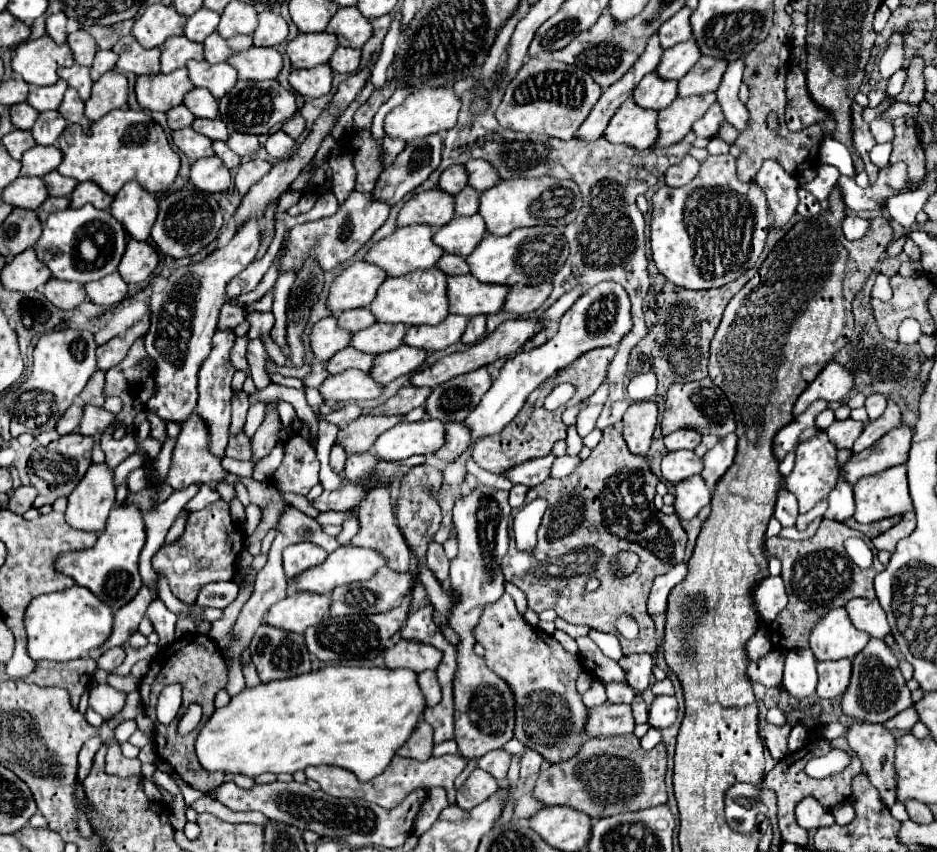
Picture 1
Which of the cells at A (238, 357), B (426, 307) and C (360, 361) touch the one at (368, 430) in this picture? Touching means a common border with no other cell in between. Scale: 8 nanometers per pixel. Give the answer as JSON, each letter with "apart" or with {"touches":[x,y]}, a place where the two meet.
{"A":"apart","B":"apart","C":"apart"}

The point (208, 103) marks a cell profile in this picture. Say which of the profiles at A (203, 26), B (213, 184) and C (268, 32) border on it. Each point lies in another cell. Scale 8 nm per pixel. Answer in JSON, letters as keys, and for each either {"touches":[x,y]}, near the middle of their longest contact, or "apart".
{"A":"apart","B":"apart","C":"apart"}

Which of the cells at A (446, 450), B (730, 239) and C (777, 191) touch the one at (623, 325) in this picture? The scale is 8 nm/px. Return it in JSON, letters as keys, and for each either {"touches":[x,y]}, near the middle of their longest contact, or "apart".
{"A":{"touches":[470,431]},"B":"apart","C":"apart"}

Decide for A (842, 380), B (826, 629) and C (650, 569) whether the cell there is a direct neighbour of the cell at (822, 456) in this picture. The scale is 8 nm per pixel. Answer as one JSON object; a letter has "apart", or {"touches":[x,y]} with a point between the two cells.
{"A":"apart","B":"apart","C":"apart"}

